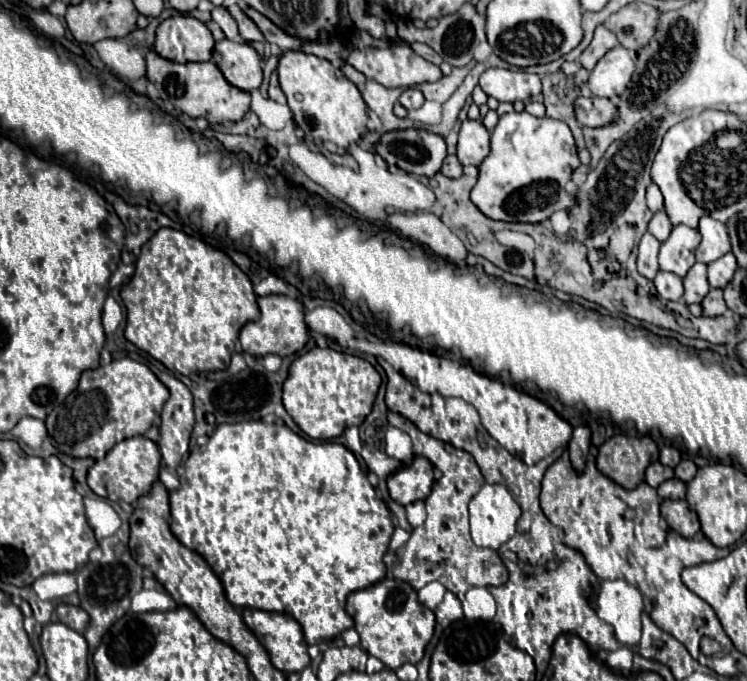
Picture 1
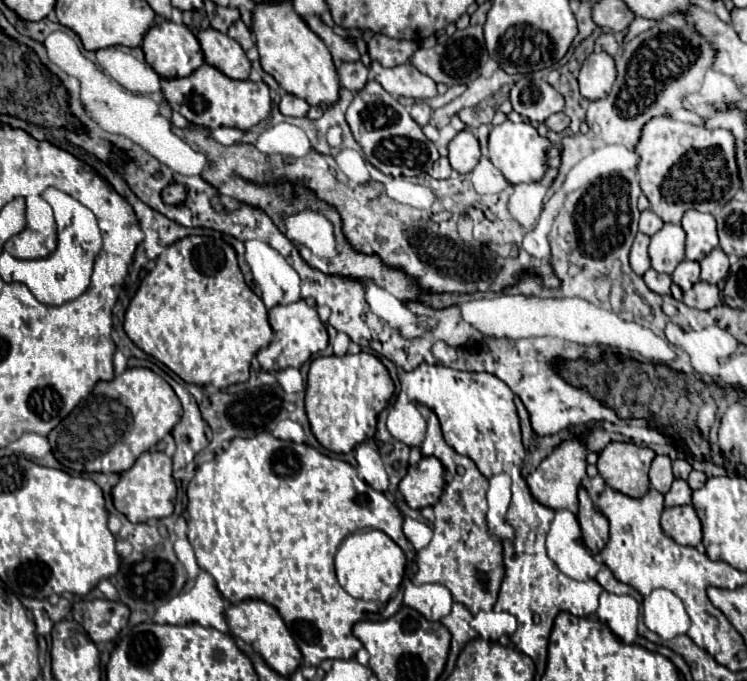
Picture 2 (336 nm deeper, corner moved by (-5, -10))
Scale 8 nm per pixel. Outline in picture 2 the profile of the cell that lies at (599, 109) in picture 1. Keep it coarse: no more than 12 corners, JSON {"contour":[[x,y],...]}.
{"contour":[[557,112],[545,120],[545,126],[553,132],[567,130],[567,114]]}

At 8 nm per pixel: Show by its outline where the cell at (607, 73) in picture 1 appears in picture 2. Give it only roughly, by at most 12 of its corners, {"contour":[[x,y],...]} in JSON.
{"contour":[[605,52],[587,56],[579,72],[587,100],[605,98],[617,78]]}

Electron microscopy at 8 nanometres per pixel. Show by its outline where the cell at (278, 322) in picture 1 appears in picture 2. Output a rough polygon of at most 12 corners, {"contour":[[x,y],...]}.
{"contour":[[305,300],[271,308],[267,372],[301,368],[327,348],[325,324]]}

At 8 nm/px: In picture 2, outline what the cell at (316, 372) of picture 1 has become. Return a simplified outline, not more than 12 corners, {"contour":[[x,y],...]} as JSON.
{"contour":[[367,352],[315,358],[311,432],[331,452],[375,436],[393,396]]}

